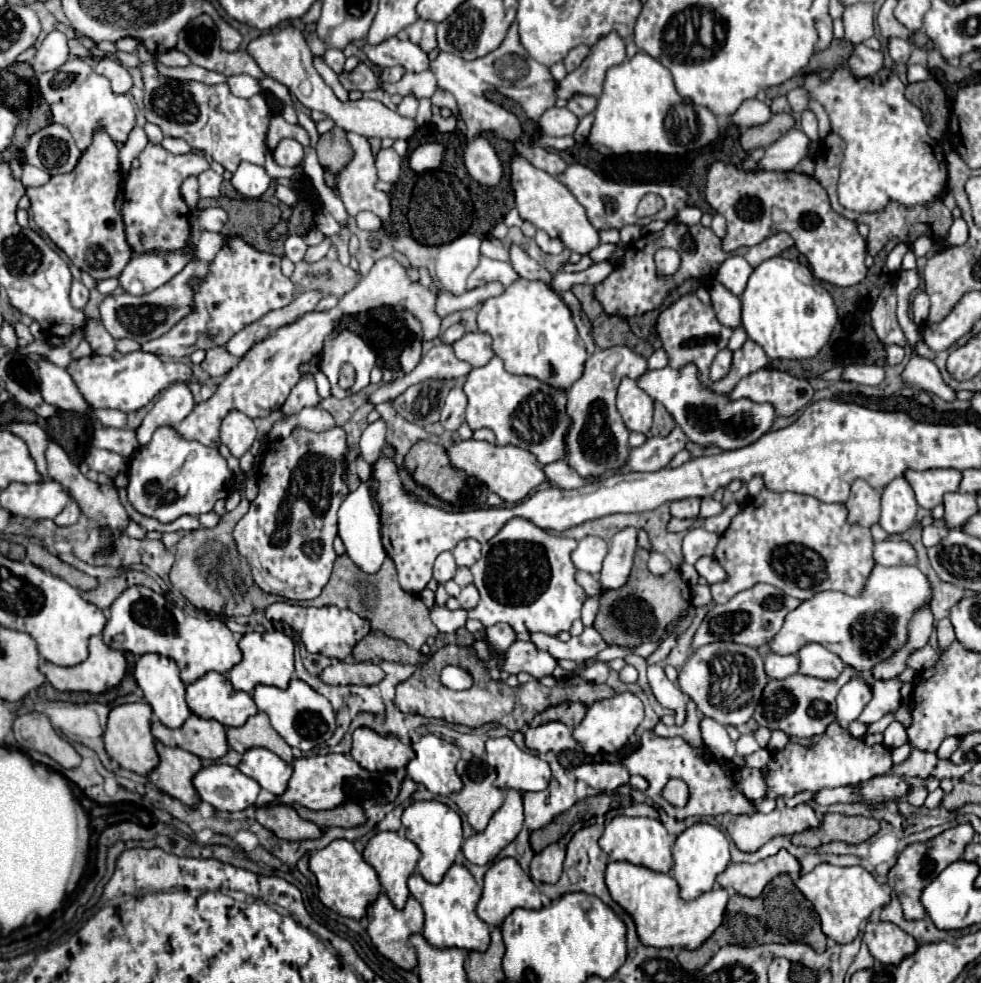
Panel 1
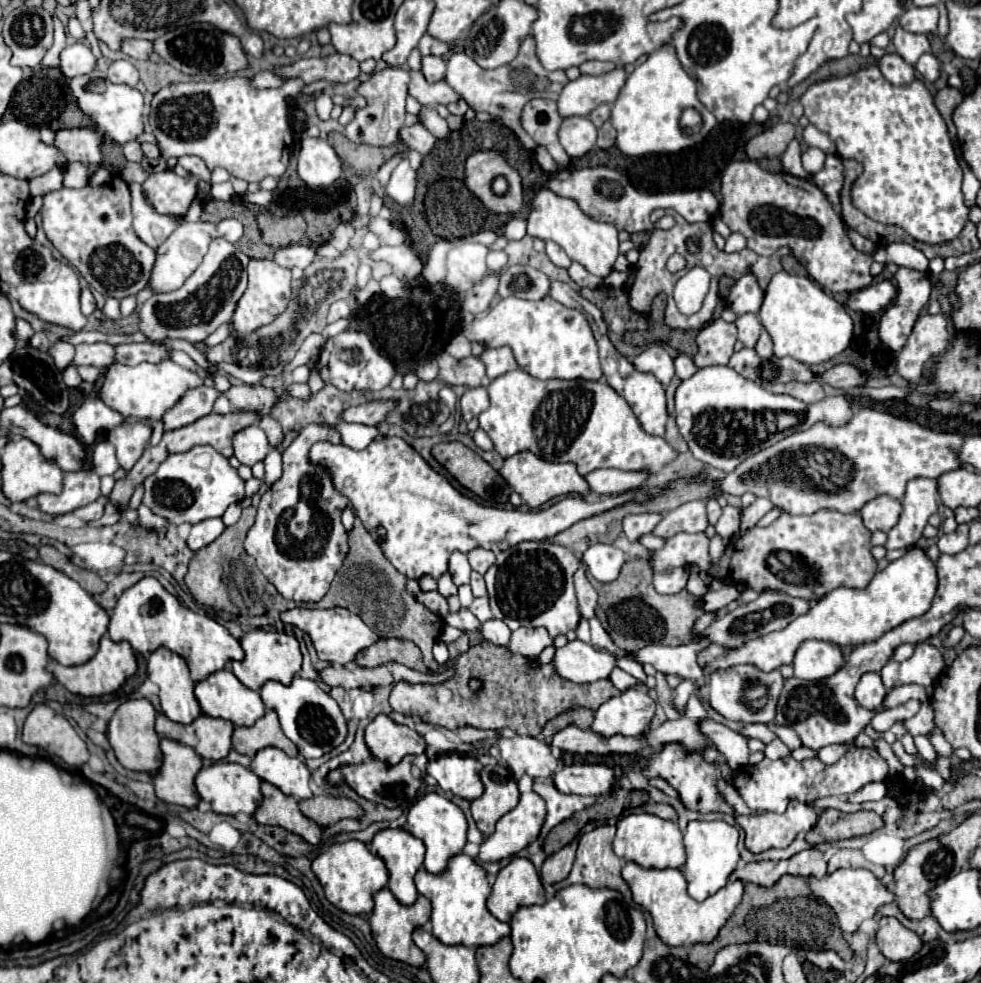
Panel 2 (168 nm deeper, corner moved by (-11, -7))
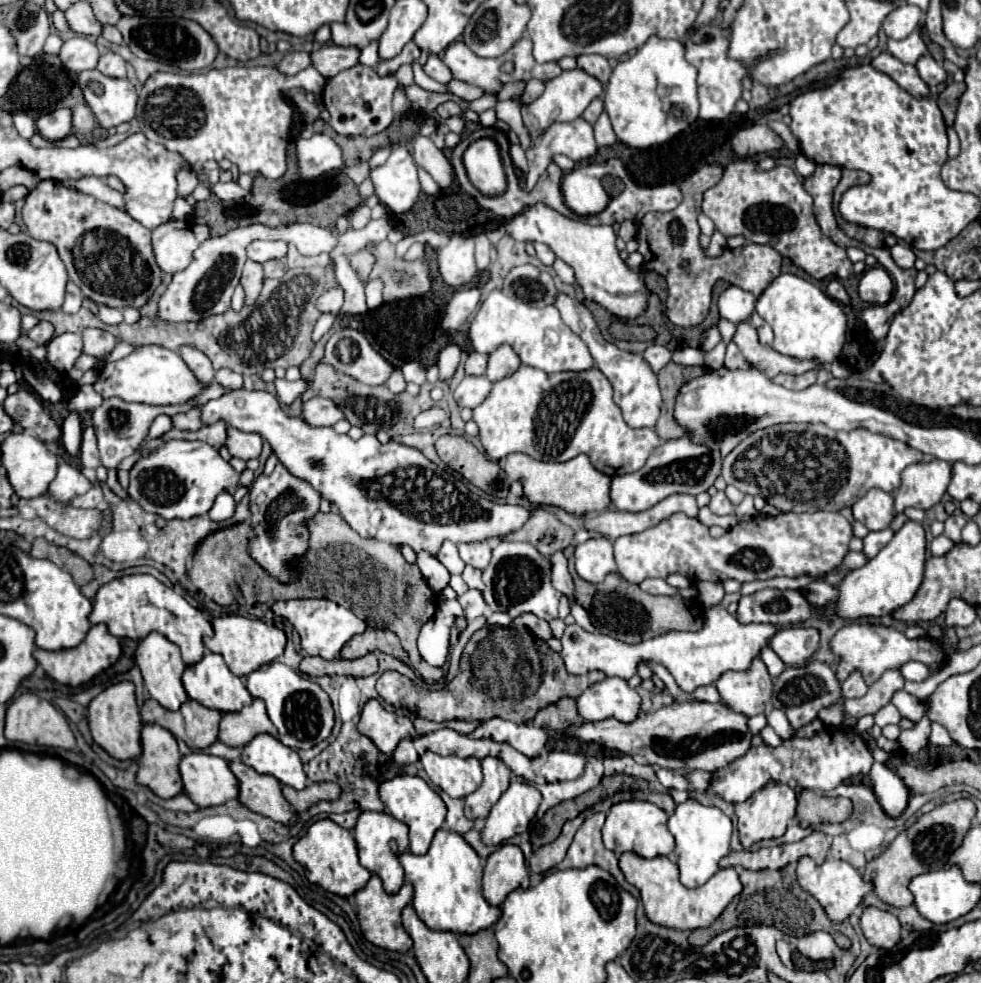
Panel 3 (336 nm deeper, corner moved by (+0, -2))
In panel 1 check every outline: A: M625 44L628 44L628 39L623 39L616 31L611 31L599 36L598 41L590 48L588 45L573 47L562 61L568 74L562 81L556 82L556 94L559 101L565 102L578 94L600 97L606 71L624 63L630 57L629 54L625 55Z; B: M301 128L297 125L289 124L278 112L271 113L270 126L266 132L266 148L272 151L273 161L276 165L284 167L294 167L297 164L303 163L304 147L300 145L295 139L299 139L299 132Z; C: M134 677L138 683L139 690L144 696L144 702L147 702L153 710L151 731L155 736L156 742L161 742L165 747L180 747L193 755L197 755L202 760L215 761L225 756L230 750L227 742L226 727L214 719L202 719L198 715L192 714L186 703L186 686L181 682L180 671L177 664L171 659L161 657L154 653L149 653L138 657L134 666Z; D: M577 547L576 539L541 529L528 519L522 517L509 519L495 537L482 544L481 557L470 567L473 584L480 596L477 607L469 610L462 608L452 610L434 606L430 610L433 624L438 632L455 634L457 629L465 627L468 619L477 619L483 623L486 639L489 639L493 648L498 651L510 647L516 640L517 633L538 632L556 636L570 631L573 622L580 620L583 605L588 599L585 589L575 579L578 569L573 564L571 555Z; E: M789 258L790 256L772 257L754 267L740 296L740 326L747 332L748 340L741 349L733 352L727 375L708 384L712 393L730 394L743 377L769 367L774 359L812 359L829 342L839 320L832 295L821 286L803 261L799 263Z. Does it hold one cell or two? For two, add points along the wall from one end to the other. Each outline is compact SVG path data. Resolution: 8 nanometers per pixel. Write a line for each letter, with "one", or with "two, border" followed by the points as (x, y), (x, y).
A: two, border (590, 48), (580, 63), (568, 73)
B: two, border (294, 140), (291, 137), (282, 138), (273, 147), (273, 150)
C: two, border (191, 713), (177, 728), (170, 728), (155, 717)
D: two, border (484, 627), (497, 622), (505, 622), (515, 634)
E: two, border (748, 340), (750, 339), (755, 342), (771, 360)

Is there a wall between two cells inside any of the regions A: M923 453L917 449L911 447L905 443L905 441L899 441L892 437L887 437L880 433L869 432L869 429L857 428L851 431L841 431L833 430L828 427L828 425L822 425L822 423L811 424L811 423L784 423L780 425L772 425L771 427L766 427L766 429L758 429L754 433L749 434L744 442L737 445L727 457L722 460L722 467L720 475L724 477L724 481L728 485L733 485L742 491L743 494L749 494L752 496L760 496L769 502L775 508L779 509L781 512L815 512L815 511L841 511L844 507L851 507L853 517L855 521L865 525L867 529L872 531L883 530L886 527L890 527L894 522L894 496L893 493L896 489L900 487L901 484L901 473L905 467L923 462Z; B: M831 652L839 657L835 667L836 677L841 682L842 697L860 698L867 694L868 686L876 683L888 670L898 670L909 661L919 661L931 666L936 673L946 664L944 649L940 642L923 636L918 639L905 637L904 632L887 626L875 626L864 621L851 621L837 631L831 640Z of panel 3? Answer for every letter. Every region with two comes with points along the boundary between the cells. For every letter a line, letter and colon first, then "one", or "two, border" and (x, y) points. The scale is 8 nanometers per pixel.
A: two, border (892, 494), (881, 488), (874, 487), (852, 507)
B: two, border (842, 682), (851, 672), (858, 671), (868, 685)

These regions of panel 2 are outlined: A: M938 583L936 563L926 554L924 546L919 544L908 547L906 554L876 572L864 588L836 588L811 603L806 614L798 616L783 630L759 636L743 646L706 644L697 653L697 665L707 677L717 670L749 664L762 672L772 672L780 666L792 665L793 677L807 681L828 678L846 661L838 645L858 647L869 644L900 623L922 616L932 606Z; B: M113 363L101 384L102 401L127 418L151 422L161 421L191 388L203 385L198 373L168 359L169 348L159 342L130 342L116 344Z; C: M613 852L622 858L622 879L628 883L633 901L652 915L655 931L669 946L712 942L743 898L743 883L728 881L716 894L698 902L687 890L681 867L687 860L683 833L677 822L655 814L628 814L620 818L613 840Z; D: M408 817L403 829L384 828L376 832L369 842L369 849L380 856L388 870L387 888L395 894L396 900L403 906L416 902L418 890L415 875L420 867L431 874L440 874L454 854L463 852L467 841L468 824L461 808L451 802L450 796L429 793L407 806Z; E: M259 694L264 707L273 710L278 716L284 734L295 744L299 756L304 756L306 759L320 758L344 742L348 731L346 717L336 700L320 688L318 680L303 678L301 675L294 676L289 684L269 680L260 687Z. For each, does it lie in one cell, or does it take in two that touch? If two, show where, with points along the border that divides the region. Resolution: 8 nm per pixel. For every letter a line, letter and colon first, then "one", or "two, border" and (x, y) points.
A: two, border (837, 645), (822, 639), (806, 639), (792, 654), (791, 664)
B: two, border (167, 359), (157, 362), (142, 361), (135, 365), (113, 363)
C: two, border (624, 862), (626, 860), (635, 861), (644, 867), (659, 869), (680, 869)
D: two, border (404, 828), (415, 835), (423, 844), (423, 866)
E: one

